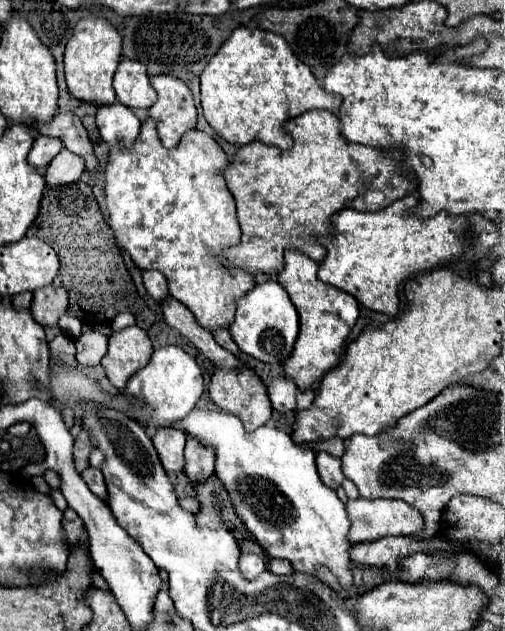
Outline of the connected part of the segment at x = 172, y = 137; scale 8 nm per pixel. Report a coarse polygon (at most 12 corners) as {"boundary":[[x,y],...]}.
{"boundary":[[151,76],[159,98],[147,112],[163,146],[173,148],[197,124],[181,78]]}

